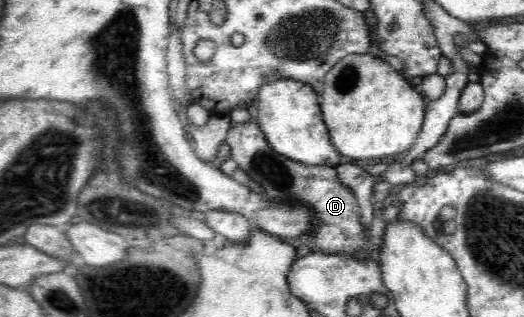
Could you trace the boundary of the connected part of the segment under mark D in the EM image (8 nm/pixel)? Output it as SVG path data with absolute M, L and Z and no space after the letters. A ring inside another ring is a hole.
M256 121L232 124L225 143L229 143L232 159L262 187L269 199L283 203L307 205L313 211L313 234L305 234L310 252L353 255L368 238L357 214L356 194L337 176L336 169L327 165L305 165L273 150Z

